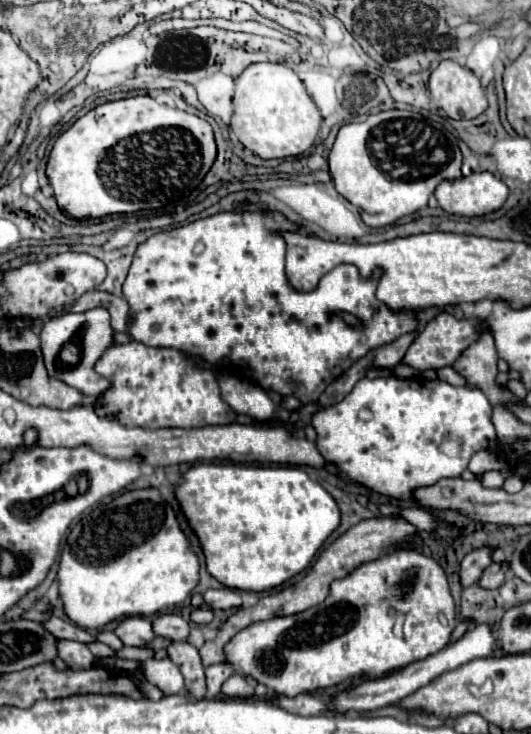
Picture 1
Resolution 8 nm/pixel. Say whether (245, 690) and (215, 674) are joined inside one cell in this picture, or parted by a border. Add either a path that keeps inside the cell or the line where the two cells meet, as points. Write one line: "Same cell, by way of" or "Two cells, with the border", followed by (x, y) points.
Two cells, with the border (221, 696), (222, 686), (224, 685), (224, 682), (226, 682), (228, 678), (235, 676), (237, 673)

